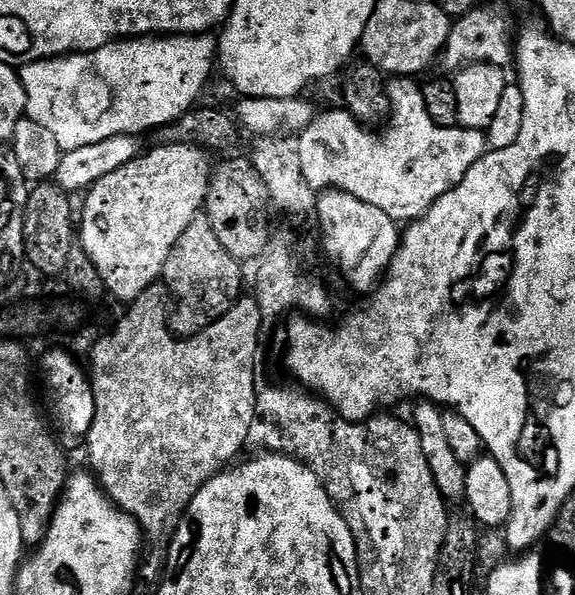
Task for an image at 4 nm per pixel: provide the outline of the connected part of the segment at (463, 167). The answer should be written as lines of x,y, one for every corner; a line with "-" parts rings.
395,80
389,86
389,114
391,110
391,127
387,130
387,135
384,138
378,138
375,134
370,134
370,129
364,128
346,109
343,110
331,110
328,114
320,113
316,117
315,121
311,122
307,126
307,129
302,134
298,135
297,142
331,142
335,144
335,150
339,152
341,148
341,154
345,154
345,168
341,172
337,172
337,182
329,182
329,189
339,189
341,192
351,193
359,200
363,200
366,204
373,204
376,208
381,208
381,211
390,216
397,224
407,224
417,218
423,218
430,212
433,203
438,201
439,198
445,196
455,187
457,184
461,184
461,180
465,180
465,176
469,172
469,168
473,168
473,164
477,164
477,160
481,160
484,154
488,153
489,147
487,145
487,139
483,136
477,136
474,130
465,130
462,128
452,128
449,126
439,126
429,116
429,112
425,108
425,100
423,99
423,91
417,85
414,86
414,81
411,80

